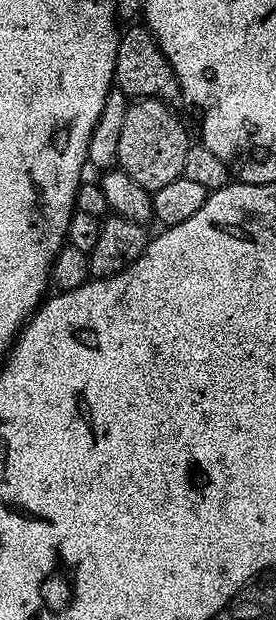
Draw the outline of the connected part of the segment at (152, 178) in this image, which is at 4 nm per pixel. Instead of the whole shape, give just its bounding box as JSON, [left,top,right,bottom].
[117,98,189,192]

